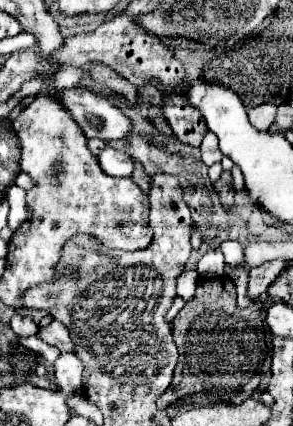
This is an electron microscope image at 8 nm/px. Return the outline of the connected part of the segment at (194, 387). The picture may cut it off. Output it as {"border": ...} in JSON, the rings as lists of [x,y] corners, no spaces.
{"border":[[[230,278],[198,280],[196,296],[188,302],[174,320],[172,336],[180,352],[174,380],[164,396],[158,398],[158,408],[166,410],[172,402],[186,394],[208,392],[228,396],[228,404],[240,404],[260,386],[262,374],[270,372],[272,364],[272,332],[262,318],[262,302],[256,310],[240,310],[236,306],[234,284]]]}

